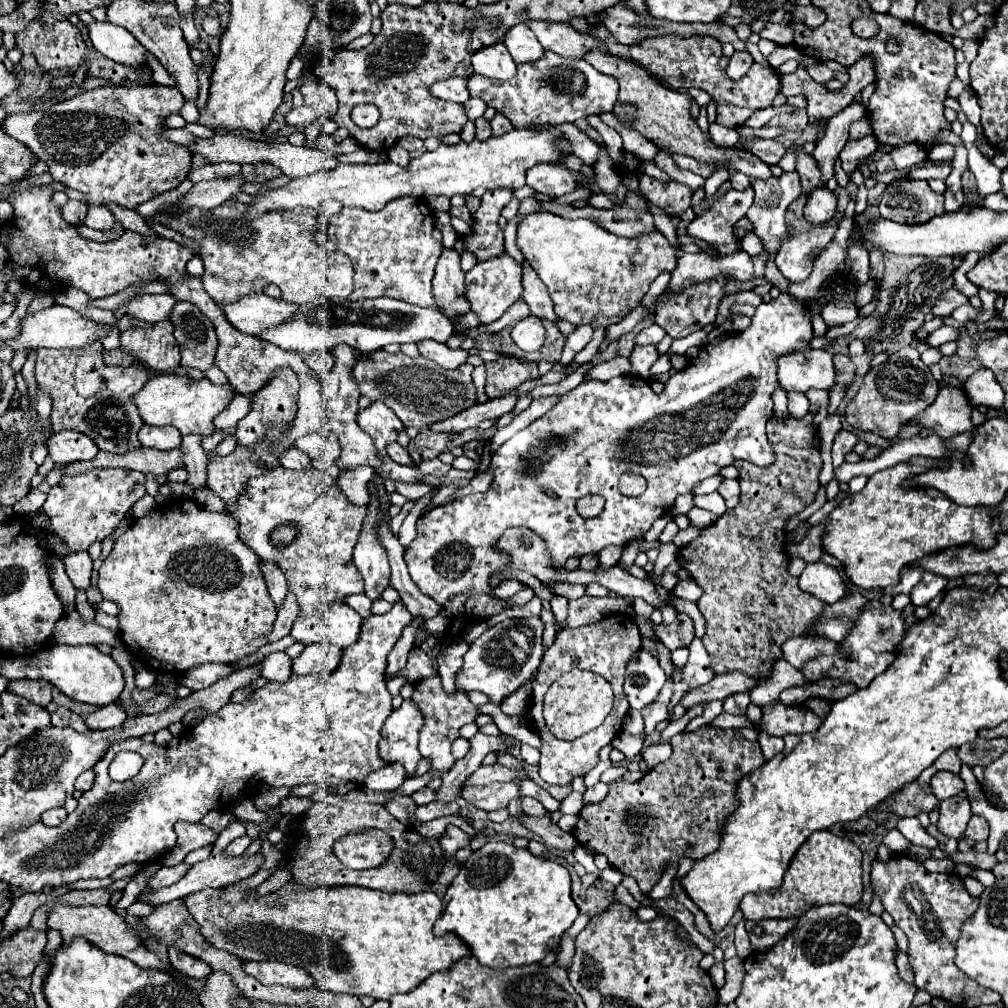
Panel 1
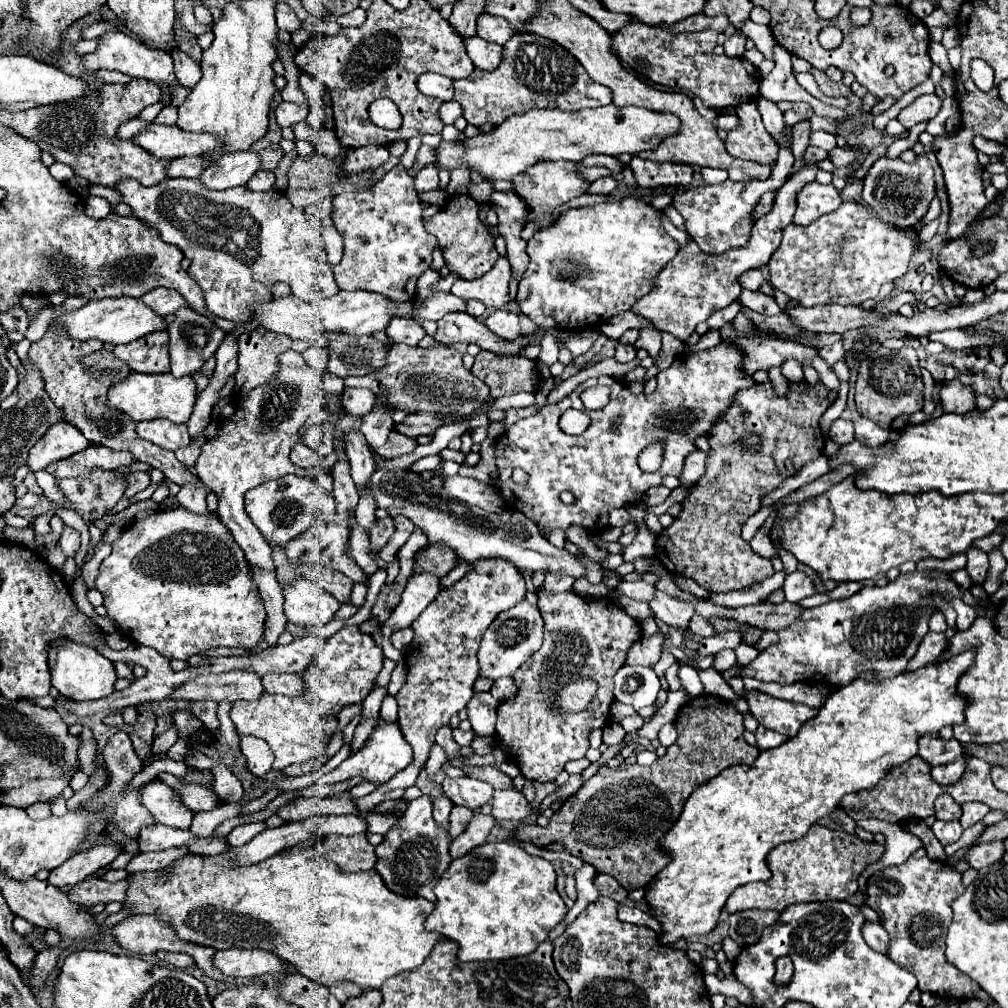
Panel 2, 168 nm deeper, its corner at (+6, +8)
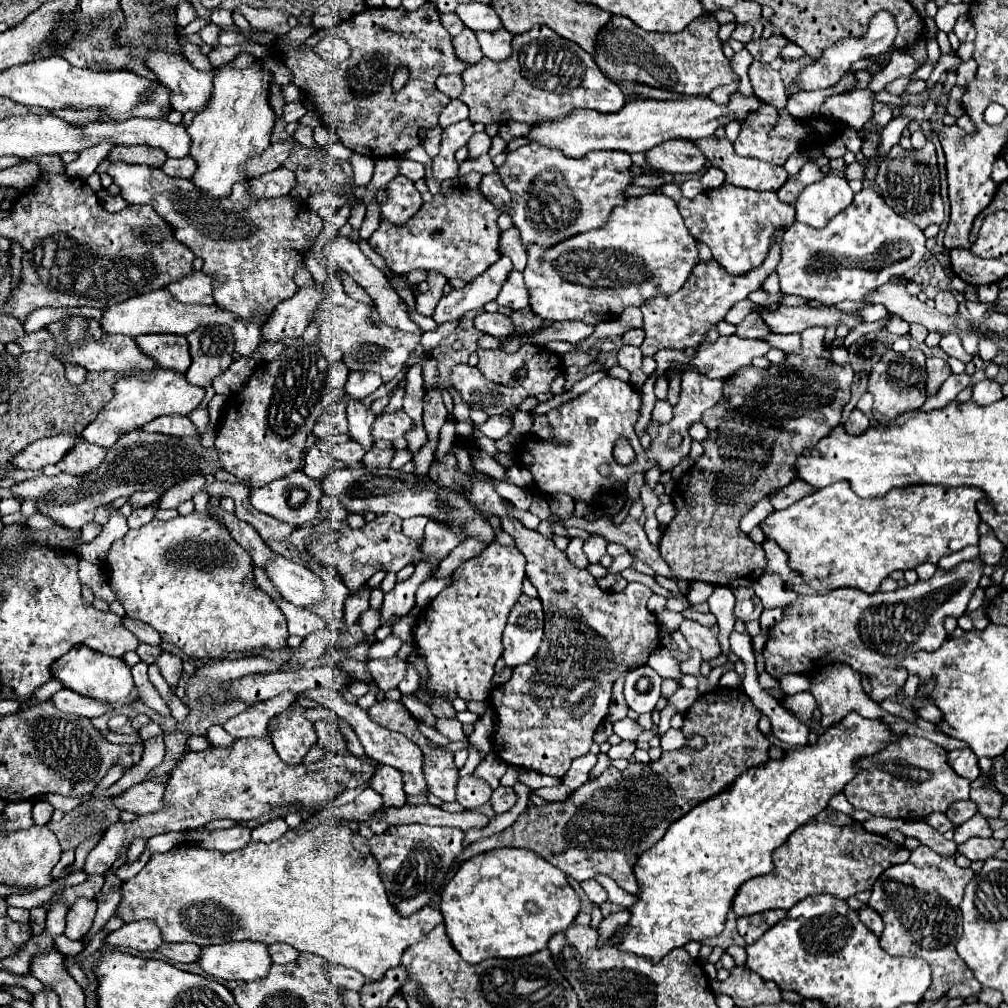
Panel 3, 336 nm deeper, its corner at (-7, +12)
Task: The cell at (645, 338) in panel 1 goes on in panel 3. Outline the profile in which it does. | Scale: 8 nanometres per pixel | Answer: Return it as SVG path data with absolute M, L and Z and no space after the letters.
M633 328L633 330L627 330L627 332L623 334L623 344L639 346L643 340L645 340L645 334L643 334L641 328Z

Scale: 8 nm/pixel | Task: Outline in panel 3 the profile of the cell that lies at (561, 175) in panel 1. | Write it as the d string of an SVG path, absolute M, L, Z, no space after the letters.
M527 144L511 152L499 168L499 176L511 192L511 218L521 230L525 246L531 242L551 246L579 232L605 224L611 210L625 204L623 190L631 184L631 154L621 150L587 152L583 158L569 158L559 150Z

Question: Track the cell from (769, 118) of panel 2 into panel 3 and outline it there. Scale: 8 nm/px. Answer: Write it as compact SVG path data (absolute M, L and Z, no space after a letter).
M753 62L749 68L749 78L751 78L757 98L761 98L763 102L771 104L777 110L785 110L787 94L785 94L785 86L777 70L773 70L769 64Z

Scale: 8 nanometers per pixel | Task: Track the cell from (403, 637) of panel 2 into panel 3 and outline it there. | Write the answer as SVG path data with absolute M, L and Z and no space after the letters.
M387 636L381 642L375 642L369 650L369 658L393 658L397 654L397 650L401 648L403 640L399 636Z

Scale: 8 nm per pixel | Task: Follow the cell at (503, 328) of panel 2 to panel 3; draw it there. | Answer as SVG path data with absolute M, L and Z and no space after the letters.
M483 312L475 318L475 326L481 330L481 332L487 332L495 338L503 338L503 336L509 336L515 332L515 326L513 326L513 320L509 314L505 312Z

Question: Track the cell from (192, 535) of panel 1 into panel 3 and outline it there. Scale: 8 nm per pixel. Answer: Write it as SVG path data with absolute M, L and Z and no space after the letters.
M191 512L187 516L177 516L173 520L151 520L149 524L137 528L137 530L129 530L121 540L113 542L107 558L105 558L105 566L107 566L107 576L109 576L109 586L113 588L117 600L121 602L121 606L125 608L127 616L129 618L135 618L135 620L141 620L149 626L153 626L161 640L163 642L169 642L169 644L175 644L183 654L191 656L191 658L223 658L227 654L245 654L245 652L251 652L255 648L265 648L265 650L281 650L287 646L287 622L285 622L285 616L283 612L279 610L279 606L257 586L255 578L253 578L253 562L251 562L251 556L249 552L239 546L233 536L229 534L229 530L219 524L215 518L211 516L205 516L205 514L199 514L199 512Z

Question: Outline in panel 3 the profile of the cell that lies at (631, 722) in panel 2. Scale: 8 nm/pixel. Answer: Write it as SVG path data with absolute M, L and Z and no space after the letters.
M623 718L623 720L615 722L615 724L613 724L613 732L615 732L617 736L621 736L623 740L631 740L631 742L639 740L639 736L645 734L645 730L643 730L643 728L639 726L639 722L633 720L633 718Z

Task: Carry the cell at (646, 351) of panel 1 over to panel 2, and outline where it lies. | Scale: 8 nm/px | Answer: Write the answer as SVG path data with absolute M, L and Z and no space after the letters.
M618 344L616 346L616 354L614 354L614 360L616 362L630 362L634 358L636 358L634 346L624 346L624 344Z

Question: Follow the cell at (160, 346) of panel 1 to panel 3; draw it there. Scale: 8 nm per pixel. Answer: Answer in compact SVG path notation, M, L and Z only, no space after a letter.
M157 334L157 336L137 336L139 350L149 356L159 368L169 368L177 372L187 372L191 364L189 344L185 336L177 334Z

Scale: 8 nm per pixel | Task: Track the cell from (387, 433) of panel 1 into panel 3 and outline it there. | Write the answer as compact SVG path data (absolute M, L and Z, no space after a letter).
M351 372L349 380L345 384L345 392L351 400L365 400L369 398L379 386L381 386L381 376L375 372Z

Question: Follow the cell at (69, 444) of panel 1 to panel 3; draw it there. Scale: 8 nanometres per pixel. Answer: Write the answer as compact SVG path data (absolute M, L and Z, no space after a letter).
M55 434L37 440L19 452L13 464L23 470L41 470L47 464L57 464L77 444L77 440L81 440L79 434Z

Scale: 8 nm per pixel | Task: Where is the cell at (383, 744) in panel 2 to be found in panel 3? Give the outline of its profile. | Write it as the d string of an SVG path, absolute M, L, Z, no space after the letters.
M377 762L375 764L375 774L371 778L371 788L377 790L385 806L395 806L395 804L405 804L405 790L403 790L403 774L387 764Z

